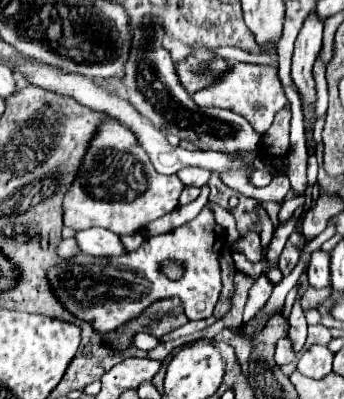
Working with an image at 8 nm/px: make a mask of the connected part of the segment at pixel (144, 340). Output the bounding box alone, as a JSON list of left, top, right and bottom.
[134,333,160,351]

